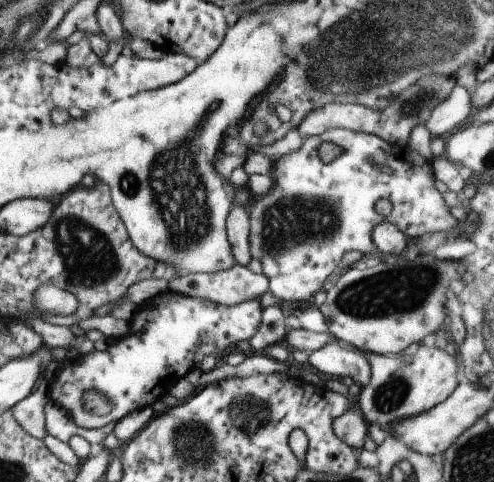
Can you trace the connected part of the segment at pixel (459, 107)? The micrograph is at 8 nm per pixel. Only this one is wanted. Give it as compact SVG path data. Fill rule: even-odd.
M457 85L446 102L440 104L426 122L426 128L430 131L432 139L443 137L454 126L462 126L462 122L470 114L471 107L469 91Z

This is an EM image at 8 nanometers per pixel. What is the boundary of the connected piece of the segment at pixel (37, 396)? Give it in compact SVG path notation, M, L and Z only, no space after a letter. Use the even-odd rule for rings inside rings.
M45 379L38 384L36 392L32 392L24 401L18 402L11 412L21 428L36 439L46 436L44 406L49 402L49 382Z

